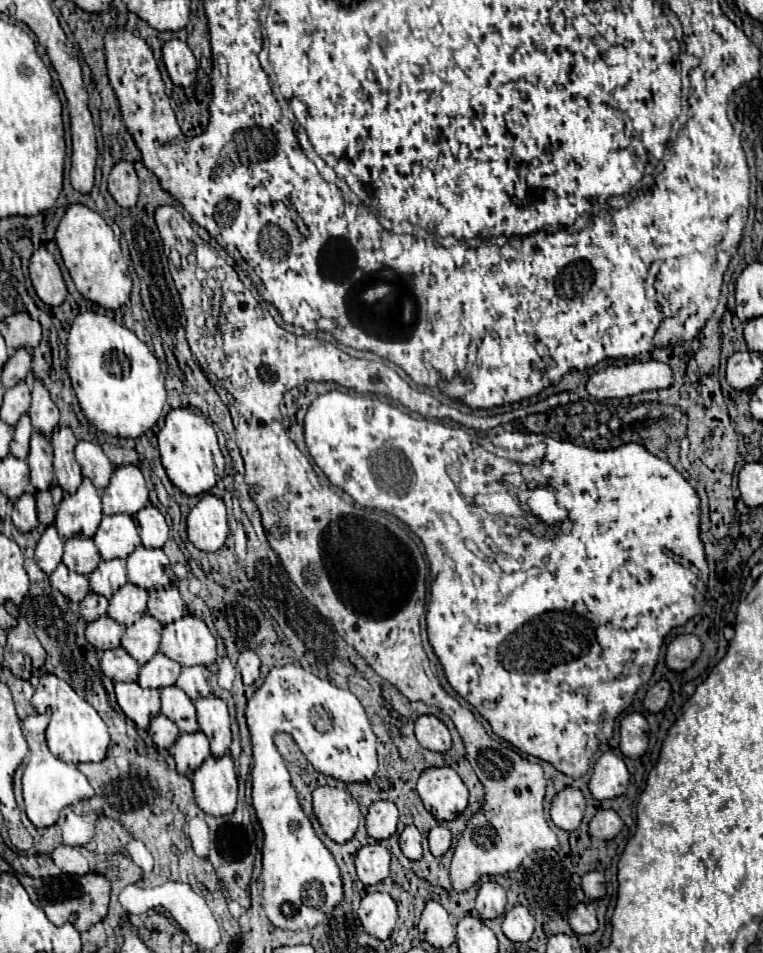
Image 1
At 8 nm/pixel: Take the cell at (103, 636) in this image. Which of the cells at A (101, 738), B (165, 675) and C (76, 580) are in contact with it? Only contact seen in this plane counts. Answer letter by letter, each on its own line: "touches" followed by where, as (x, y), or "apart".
A: apart
B: apart
C: apart

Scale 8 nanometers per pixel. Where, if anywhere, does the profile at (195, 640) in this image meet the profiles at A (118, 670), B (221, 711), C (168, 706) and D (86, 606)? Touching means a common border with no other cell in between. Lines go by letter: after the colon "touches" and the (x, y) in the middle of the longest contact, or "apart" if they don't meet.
A: apart
B: apart
C: apart
D: apart

